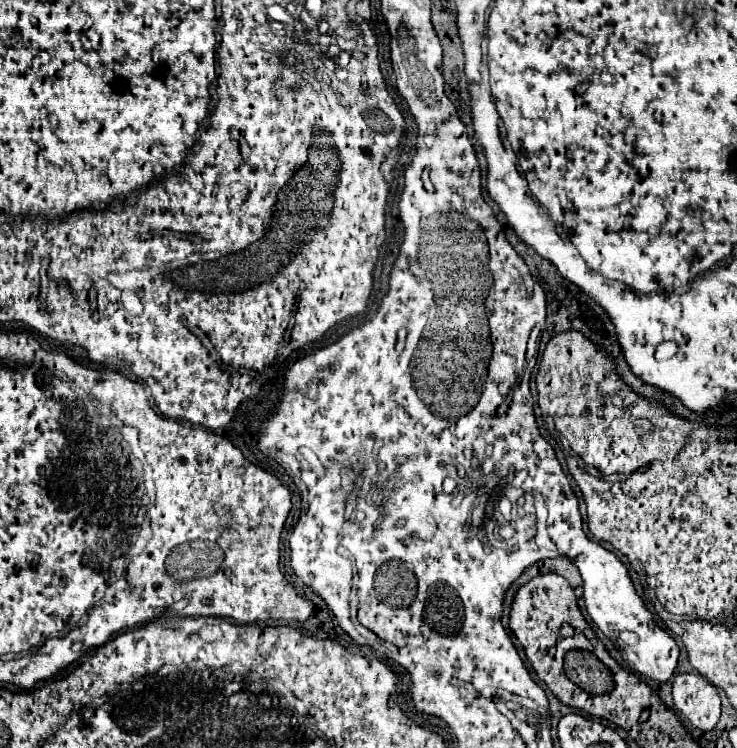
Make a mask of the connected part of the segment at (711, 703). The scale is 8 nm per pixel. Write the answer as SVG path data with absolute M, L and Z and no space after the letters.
M682 673L674 677L674 711L700 731L710 731L720 717L720 695L704 677Z

